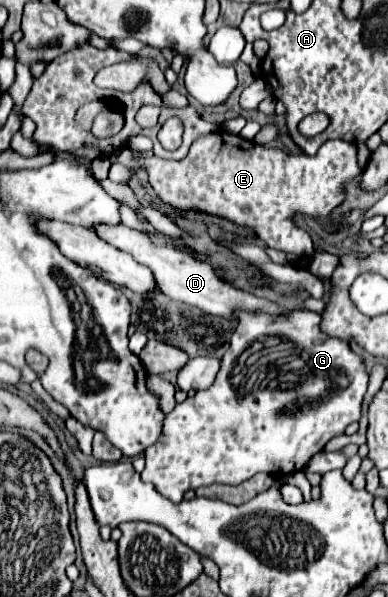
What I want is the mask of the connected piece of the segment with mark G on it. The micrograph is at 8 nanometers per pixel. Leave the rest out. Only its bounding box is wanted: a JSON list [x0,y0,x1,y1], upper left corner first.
[142,310,368,502]

